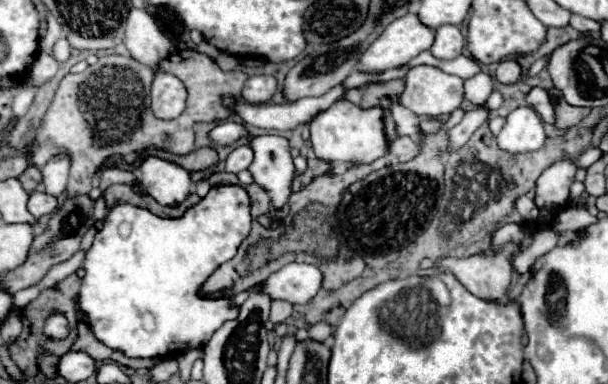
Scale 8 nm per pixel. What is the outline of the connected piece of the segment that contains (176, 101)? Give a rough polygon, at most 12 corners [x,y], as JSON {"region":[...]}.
{"region":[[157,71],[151,111],[175,119],[185,111],[187,87],[175,75]]}

